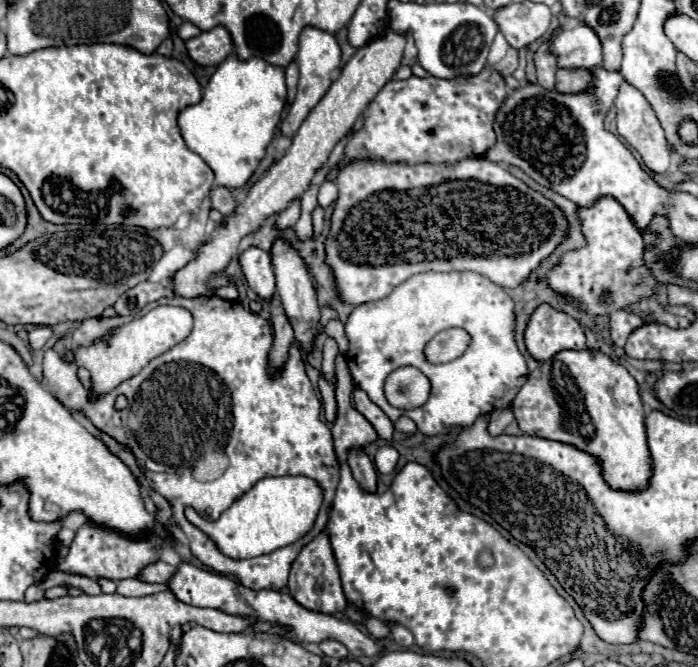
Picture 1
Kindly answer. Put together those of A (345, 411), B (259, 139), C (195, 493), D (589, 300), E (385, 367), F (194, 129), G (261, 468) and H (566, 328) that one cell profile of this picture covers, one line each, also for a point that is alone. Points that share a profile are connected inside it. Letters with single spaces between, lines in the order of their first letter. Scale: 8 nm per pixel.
A
B F
C G
D
E
H

